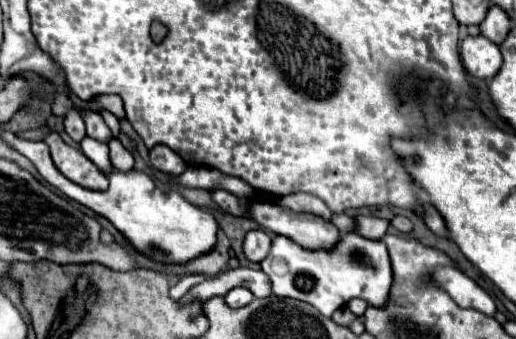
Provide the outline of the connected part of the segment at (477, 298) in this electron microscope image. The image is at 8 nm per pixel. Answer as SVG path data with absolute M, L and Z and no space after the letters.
M438 268L434 270L434 282L444 286L444 290L452 296L452 300L462 308L474 308L482 314L496 314L497 308L490 294L480 288L470 276L454 268Z

